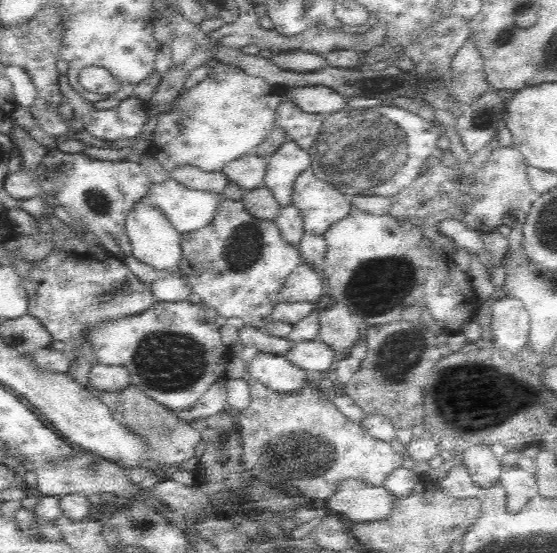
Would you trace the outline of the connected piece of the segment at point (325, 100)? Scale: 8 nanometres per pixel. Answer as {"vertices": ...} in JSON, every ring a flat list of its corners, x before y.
{"vertices":[[301,86,289,92,297,108,309,114,328,116,347,105,347,99,328,86]]}

